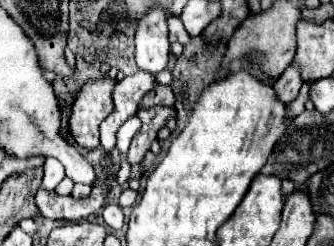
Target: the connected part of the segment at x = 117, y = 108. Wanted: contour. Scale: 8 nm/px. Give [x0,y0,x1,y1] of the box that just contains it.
[100,72,154,154]

